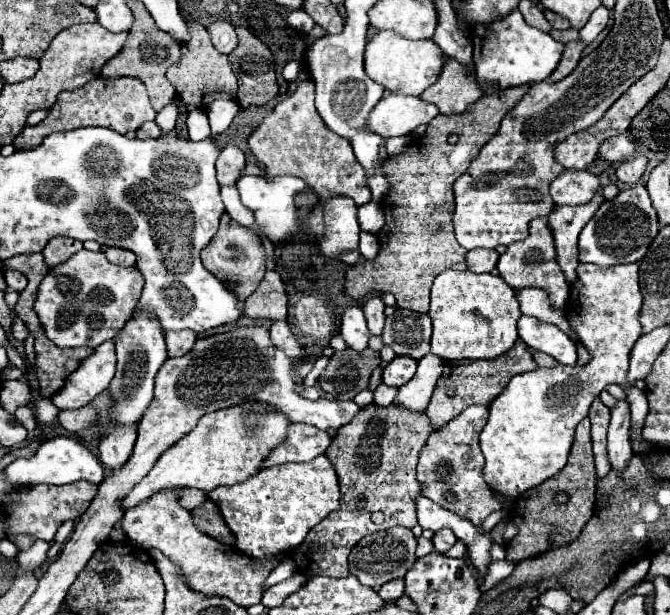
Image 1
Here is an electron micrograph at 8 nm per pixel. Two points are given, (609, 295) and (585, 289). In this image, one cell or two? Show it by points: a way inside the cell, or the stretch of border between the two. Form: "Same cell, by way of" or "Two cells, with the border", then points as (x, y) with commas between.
Same cell, by way of (597, 292)

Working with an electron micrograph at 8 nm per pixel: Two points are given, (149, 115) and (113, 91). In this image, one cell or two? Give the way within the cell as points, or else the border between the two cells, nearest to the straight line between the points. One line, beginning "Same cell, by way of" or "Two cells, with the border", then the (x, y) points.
Same cell, by way of (130, 104)

